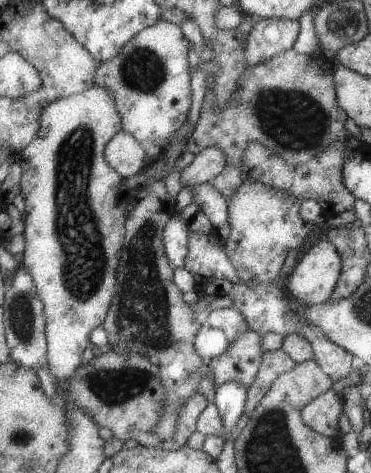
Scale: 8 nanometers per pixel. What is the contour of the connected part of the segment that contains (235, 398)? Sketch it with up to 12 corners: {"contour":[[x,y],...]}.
{"contour":[[235,380],[214,389],[222,426],[232,438],[248,390]]}

